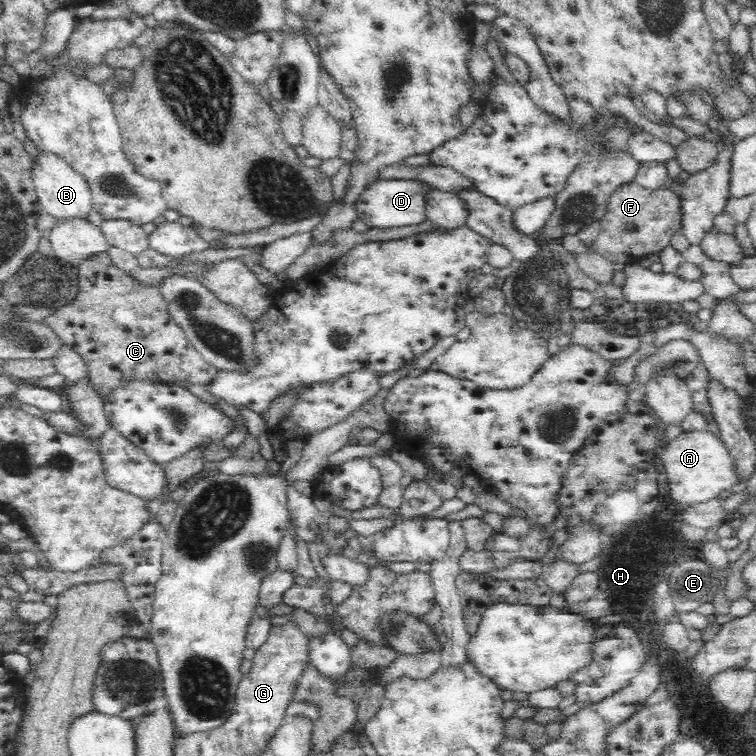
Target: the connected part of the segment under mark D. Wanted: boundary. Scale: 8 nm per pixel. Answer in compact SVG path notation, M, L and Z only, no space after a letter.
M421 178L382 179L368 184L358 194L354 202L354 209L358 221L366 223L370 228L402 228L402 226L418 226L427 220L426 199L434 188Z

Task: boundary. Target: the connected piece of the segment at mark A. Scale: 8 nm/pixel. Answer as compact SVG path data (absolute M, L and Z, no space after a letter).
M707 430L682 431L664 448L661 460L668 478L670 496L677 503L688 507L723 496L736 489L738 477L734 473L734 461L720 436Z

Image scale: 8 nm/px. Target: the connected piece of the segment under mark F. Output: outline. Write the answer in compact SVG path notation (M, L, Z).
M628 182L616 188L606 200L606 213L599 219L601 232L594 241L588 245L598 254L606 257L609 261L620 262L624 254L634 257L636 260L644 258L648 254L659 253L670 245L670 238L676 231L682 230L683 213L681 209L681 196L672 192L670 188L654 188L648 190L637 182Z

